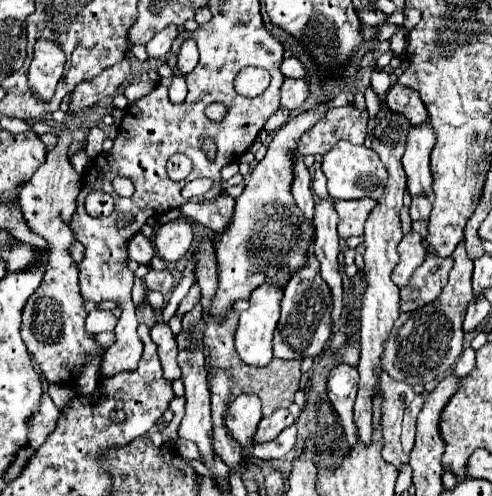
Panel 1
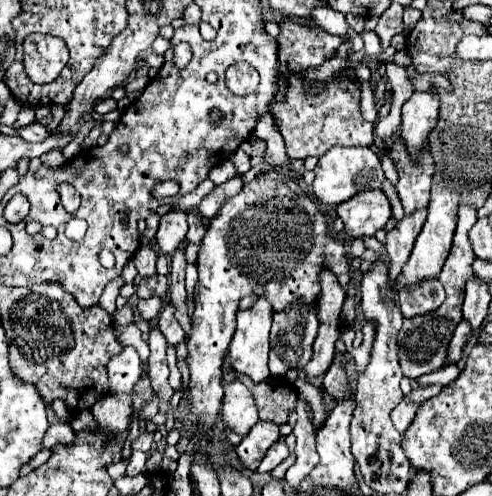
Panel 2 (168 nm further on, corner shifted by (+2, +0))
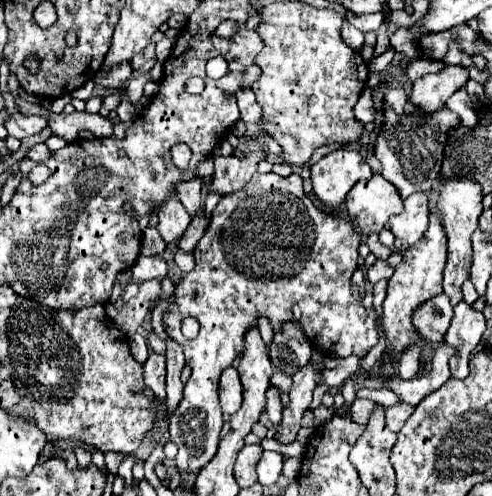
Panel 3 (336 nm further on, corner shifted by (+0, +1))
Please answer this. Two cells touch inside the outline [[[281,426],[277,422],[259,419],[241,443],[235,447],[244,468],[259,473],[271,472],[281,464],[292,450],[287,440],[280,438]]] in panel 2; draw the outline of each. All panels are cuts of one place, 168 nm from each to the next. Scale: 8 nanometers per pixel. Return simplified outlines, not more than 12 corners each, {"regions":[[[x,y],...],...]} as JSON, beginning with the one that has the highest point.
{"regions":[[[277,422],[257,424],[235,447],[244,468],[257,471],[279,437]],[[281,438],[259,463],[259,473],[270,473],[292,448]]]}

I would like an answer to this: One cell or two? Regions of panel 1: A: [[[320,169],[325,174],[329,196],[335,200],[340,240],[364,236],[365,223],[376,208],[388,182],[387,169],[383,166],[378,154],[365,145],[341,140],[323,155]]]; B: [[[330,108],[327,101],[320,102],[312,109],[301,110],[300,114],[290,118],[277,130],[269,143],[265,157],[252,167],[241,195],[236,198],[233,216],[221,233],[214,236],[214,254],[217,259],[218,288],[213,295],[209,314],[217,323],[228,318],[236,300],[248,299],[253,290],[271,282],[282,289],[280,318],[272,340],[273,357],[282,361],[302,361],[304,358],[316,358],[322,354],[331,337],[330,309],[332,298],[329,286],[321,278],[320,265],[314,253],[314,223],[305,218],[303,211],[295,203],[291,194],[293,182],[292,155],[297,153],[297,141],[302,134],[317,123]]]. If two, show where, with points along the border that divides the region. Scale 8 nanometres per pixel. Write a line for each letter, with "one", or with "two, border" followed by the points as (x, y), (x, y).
A: two, border (377, 201), (370, 197), (361, 197), (358, 199), (341, 199), (335, 202)
B: two, border (312, 243), (309, 246), (305, 265), (288, 280), (283, 289)

